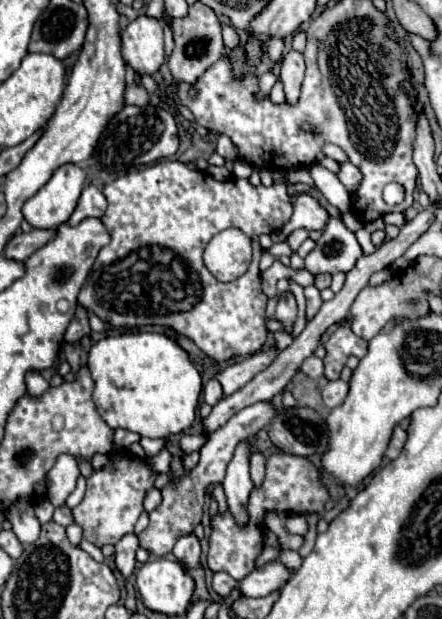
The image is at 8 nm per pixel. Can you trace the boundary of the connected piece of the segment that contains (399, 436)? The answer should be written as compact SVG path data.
M396 426L396 428L394 428L394 436L392 436L392 440L390 440L390 446L388 446L386 456L388 456L390 460L398 458L398 452L402 450L404 442L406 442L406 430L404 430L404 428L400 428L400 426Z

